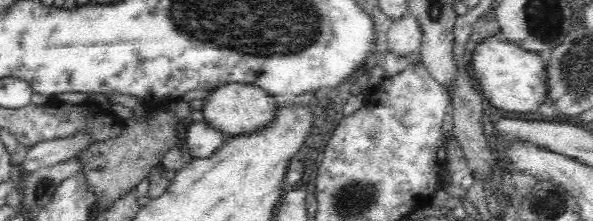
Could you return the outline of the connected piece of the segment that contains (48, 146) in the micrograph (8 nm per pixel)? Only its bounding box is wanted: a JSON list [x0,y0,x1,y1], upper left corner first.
[18,131,93,173]

